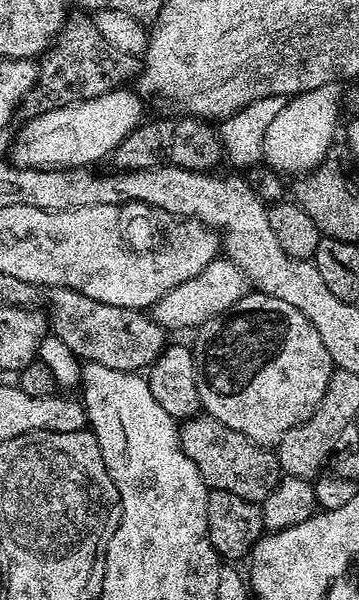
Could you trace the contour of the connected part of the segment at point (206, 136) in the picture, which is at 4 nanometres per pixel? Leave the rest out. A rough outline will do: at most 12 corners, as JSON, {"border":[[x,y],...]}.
{"border":[[210,121],[142,123],[114,149],[121,170],[223,160]]}

